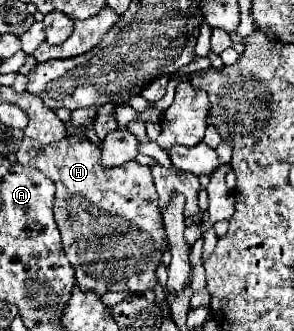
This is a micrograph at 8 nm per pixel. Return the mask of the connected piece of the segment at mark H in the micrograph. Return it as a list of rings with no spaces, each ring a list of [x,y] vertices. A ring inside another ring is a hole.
[[[74,135],[50,145],[40,145],[32,139],[24,139],[20,149],[16,151],[16,161],[40,169],[54,181],[54,217],[62,235],[64,253],[76,271],[76,283],[80,285],[80,289],[92,289],[104,295],[122,289],[144,293],[146,289],[154,287],[154,271],[160,263],[162,249],[166,247],[166,233],[162,231],[162,215],[158,213],[158,193],[154,179],[146,165],[128,161],[118,167],[102,167],[98,145]]]

